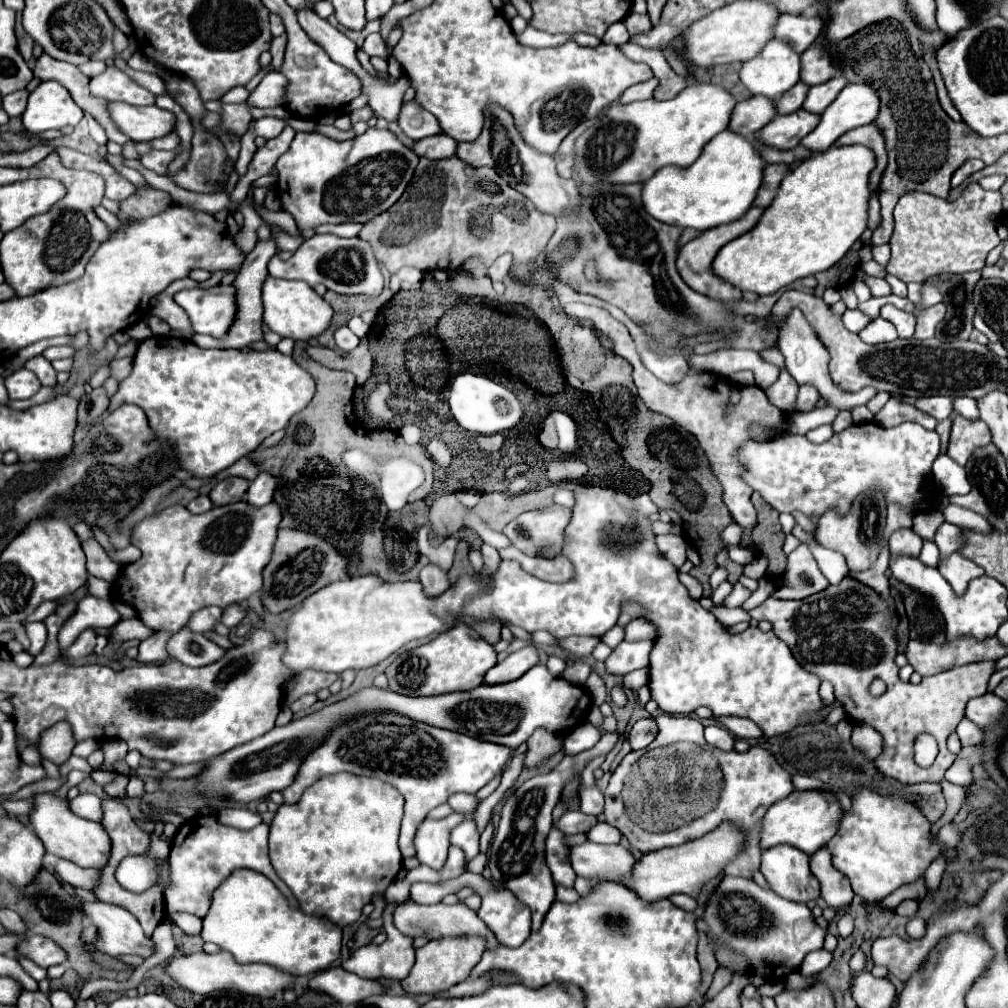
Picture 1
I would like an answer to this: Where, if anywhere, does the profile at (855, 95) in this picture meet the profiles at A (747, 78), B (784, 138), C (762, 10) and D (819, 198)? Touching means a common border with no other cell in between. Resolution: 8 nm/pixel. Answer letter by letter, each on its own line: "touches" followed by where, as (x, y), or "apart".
A: apart
B: touches (811, 131)
C: apart
D: touches (825, 149)

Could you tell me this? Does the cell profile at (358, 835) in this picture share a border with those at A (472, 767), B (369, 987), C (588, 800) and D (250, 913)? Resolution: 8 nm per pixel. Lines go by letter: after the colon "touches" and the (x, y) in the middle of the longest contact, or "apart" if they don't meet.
A: touches (358, 775)
B: apart
C: apart
D: touches (320, 917)

